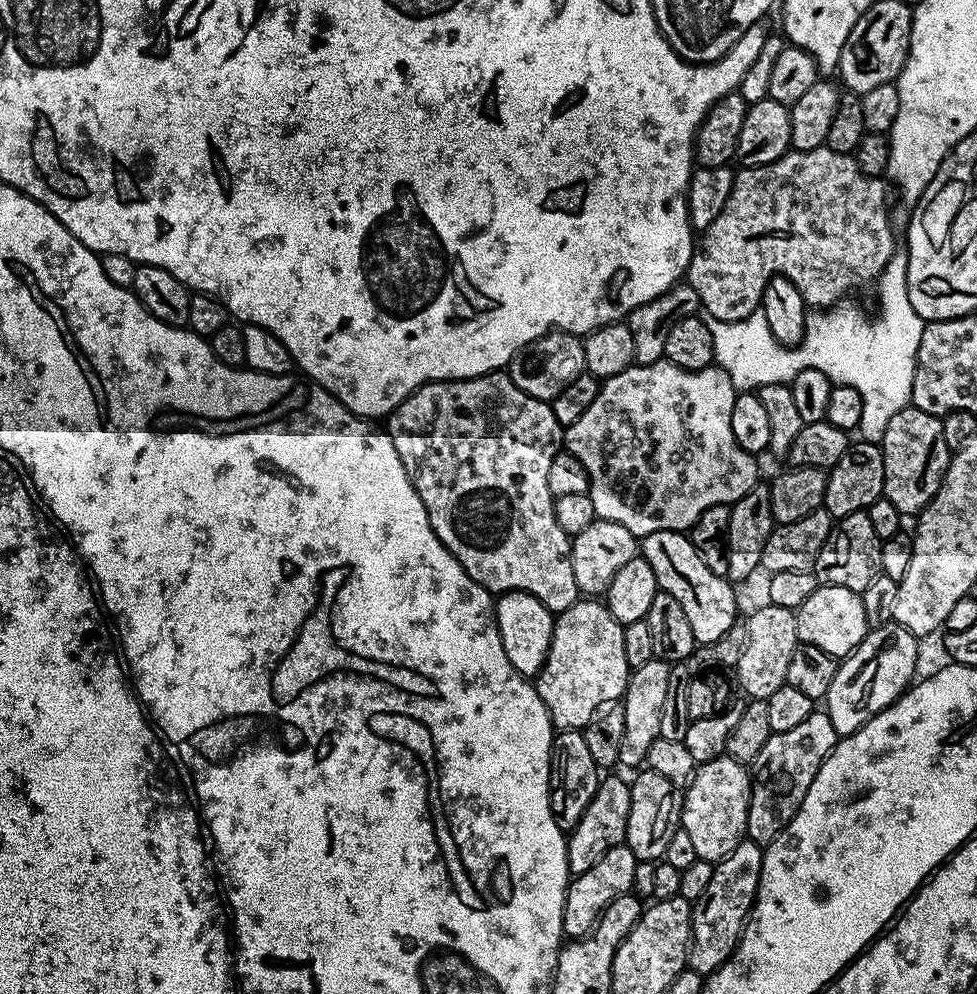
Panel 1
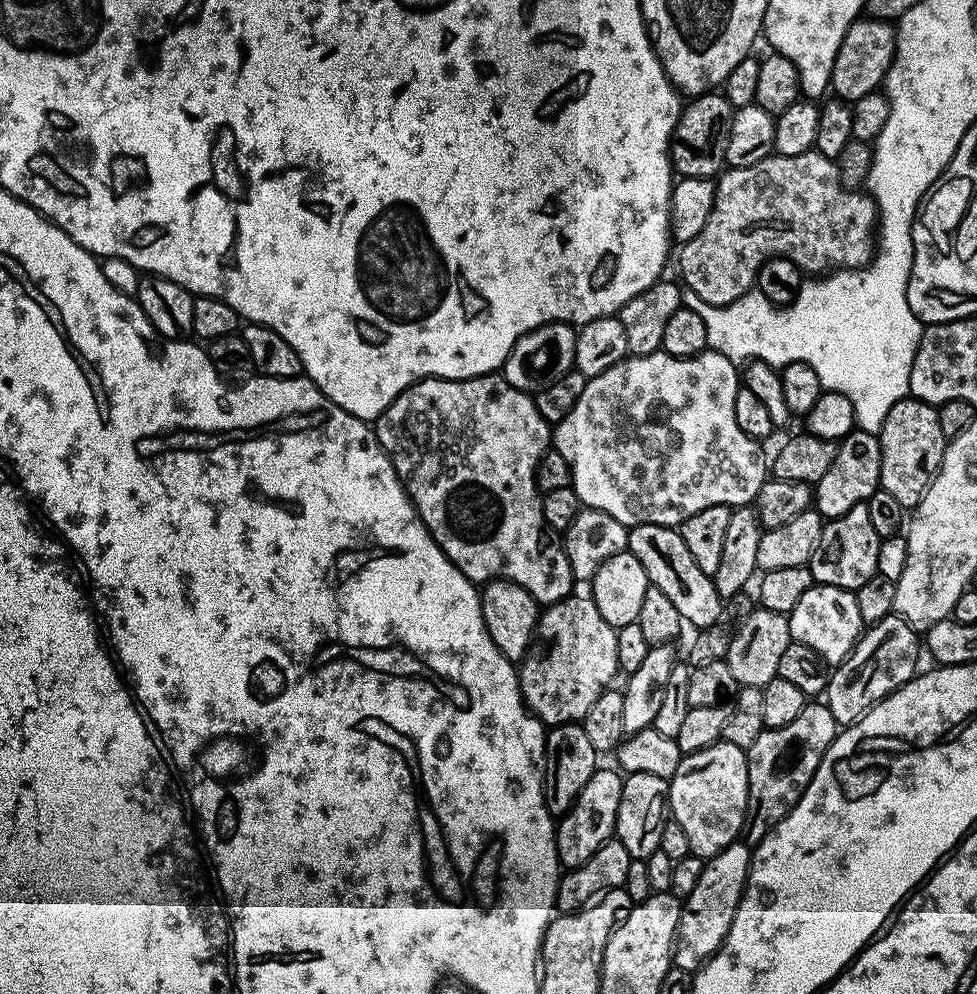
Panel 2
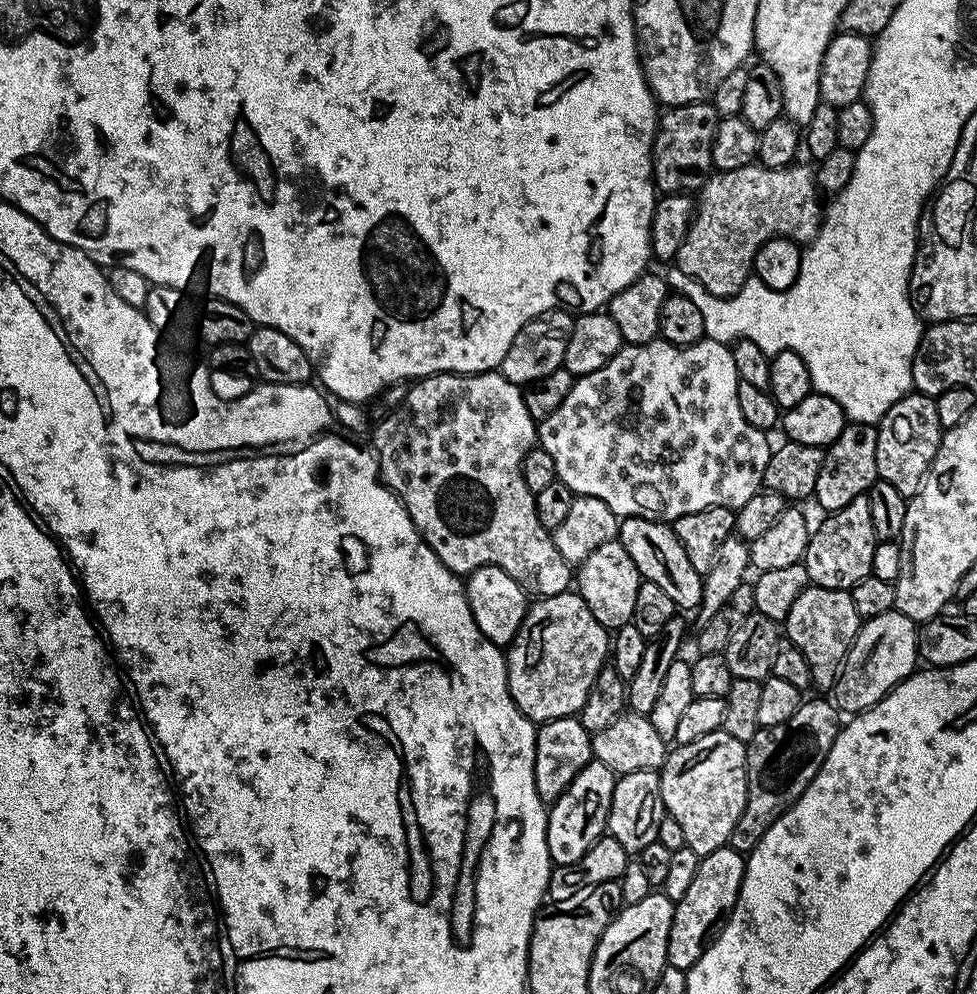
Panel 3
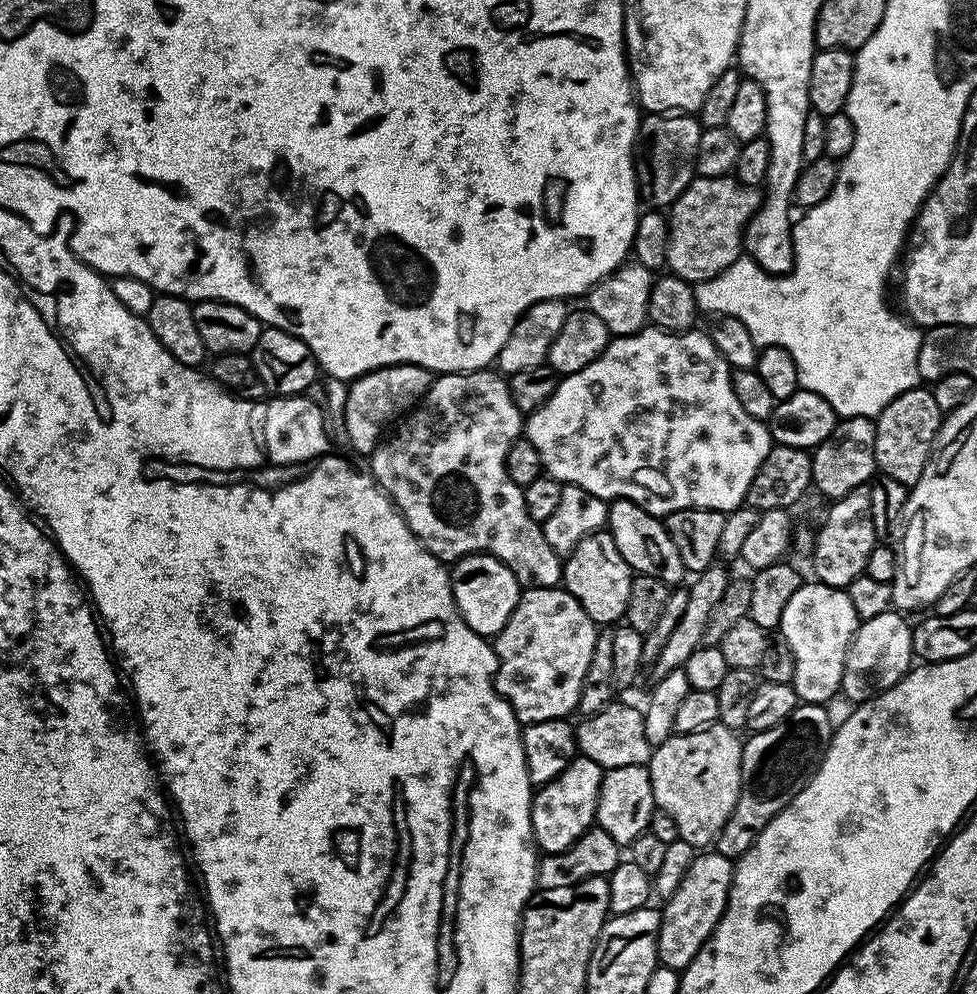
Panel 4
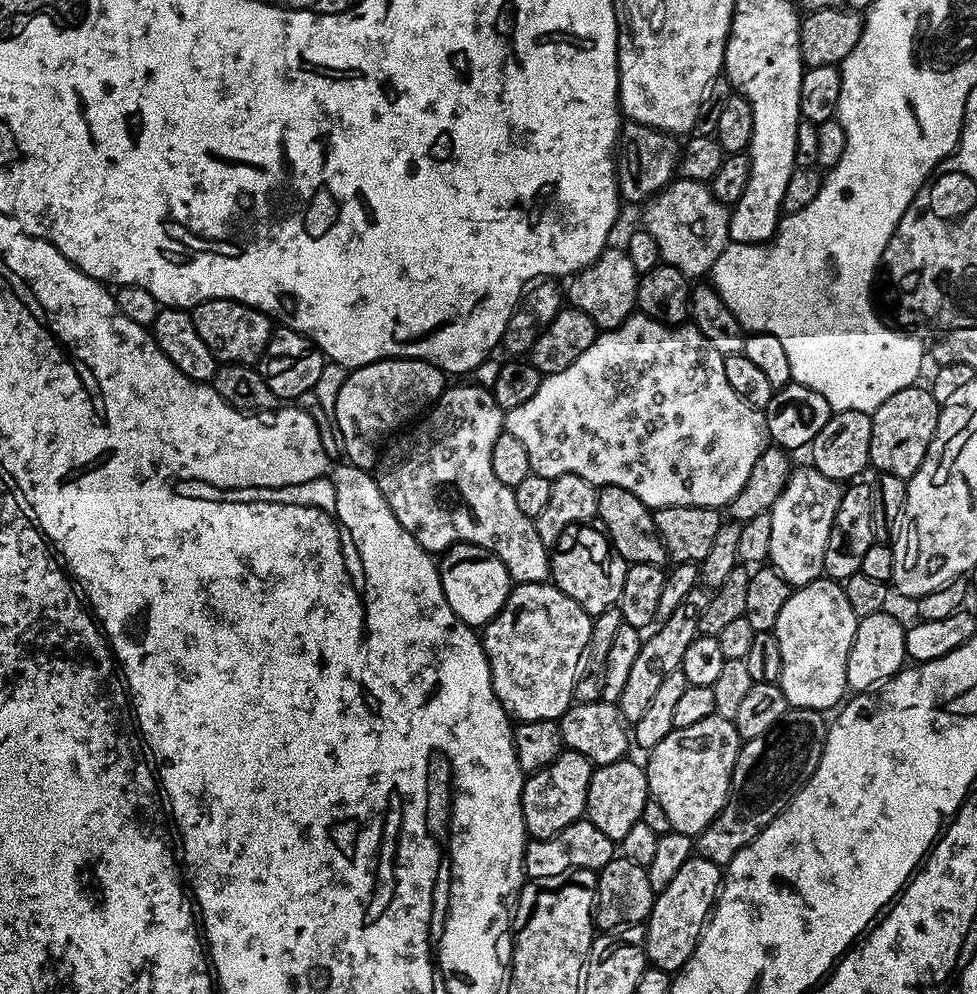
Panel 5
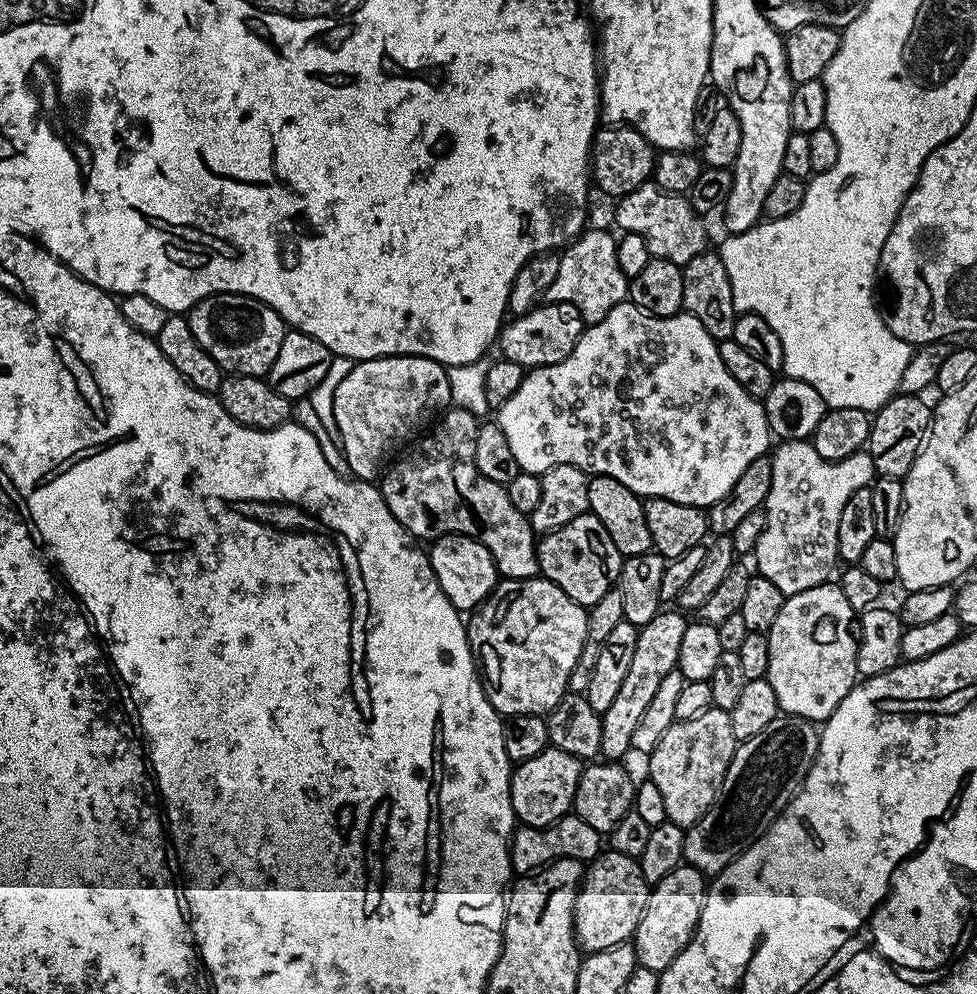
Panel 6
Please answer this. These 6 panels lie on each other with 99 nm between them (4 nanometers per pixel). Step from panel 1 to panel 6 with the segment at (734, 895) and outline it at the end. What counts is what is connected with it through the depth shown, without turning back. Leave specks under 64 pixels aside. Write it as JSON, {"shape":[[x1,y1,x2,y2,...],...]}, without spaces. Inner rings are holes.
{"shape":[[683,862,670,870,666,878,651,885,642,922,638,922,636,935,630,941,636,948,636,962,639,967,662,973,666,966,670,966,670,962,674,962,674,958,678,958,678,954,682,954,682,950,686,950,700,921,705,891,704,873]]}

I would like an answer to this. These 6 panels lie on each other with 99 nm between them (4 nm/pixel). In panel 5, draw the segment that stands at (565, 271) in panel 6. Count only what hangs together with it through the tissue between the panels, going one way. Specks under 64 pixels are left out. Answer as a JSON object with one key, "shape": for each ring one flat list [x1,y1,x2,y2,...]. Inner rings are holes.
{"shape":[[609,246,594,263,571,277,572,285,566,288,566,300,571,307,590,314,597,329,617,328,637,311,636,291,639,281,640,276,634,270,634,262,630,262,627,251,623,247]]}

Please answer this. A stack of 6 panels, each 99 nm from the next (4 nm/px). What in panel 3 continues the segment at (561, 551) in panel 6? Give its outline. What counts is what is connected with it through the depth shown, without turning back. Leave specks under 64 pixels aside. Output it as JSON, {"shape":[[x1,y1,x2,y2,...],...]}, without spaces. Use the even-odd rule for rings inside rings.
{"shape":[[619,539,610,542,602,542,586,562,578,565,578,571,574,576,575,591,590,606,590,614,598,618,601,626,609,630,615,630,631,624,634,614,634,601,638,598,638,586,642,577,638,566,630,559,630,554,621,546]]}

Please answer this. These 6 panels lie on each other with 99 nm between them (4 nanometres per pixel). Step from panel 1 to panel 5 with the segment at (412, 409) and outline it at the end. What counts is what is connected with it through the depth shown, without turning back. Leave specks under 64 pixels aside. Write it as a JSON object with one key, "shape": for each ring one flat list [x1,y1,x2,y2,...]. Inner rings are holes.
{"shape":[[475,382,456,384,453,388,452,385,445,387,444,392,436,399,435,404,427,409,407,431,397,435,395,439,381,451,380,460,377,462,374,469,374,479,378,490,382,494,382,498,386,498,390,510,394,510,394,518,398,518,398,522,402,522,404,529,407,530,427,552,443,554,454,544,476,544,480,548,485,548,487,552,494,553,502,562,502,566,506,566,508,577,516,584,542,584,545,583,550,576,549,545,544,544,542,538,538,538,535,520,526,518,526,514,522,514,522,510,518,510,518,502,514,502,512,489,502,486,502,482,498,482,498,478,494,475,494,469,490,462,490,453,494,450,494,441,498,438,500,432,505,431,505,415,506,413,498,406,498,402,494,402,491,391,487,388,480,387,480,385]]}

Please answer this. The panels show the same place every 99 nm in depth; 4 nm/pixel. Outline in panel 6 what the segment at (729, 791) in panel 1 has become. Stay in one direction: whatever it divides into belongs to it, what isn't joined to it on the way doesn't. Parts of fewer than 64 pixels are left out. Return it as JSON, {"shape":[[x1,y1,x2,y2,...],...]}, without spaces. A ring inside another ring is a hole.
{"shape":[[707,708,698,718,677,720,666,734,662,734,658,746,647,757,647,775,662,794,671,823,687,830,706,814,720,793,737,747,734,726,730,726,730,712,720,708]]}

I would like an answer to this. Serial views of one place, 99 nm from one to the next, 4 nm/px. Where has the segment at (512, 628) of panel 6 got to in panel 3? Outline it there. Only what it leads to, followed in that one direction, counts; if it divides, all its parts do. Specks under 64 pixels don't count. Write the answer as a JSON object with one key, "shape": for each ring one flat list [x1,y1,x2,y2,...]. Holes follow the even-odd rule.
{"shape":[[569,590,562,594,539,597,535,602,529,603,528,612,524,615,524,621,518,630,518,634,506,648,506,659,508,662,508,692,512,695,512,701,516,703,518,710,522,710,522,714,527,720,543,722,546,720,553,720,554,718,576,716,577,713,579,713,581,706,586,702,586,694,590,694,590,686,594,686,594,678,598,678,598,670,602,670,606,666,606,661,609,659,609,656,609,629,601,626,598,622,598,618,594,618,594,614,590,614,590,606,586,606,586,602,580,597,579,592]]}

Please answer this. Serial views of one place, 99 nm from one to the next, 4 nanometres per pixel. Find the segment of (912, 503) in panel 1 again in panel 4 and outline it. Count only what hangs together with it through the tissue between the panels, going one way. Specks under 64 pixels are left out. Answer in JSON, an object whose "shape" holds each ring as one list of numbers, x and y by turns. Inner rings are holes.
{"shape":[[924,386,906,390,880,411,874,423,877,469,883,475,894,478,894,482,902,482,906,486,916,484,918,478,922,478,922,470,934,451,936,435,939,434,942,423,942,413,938,402,934,402,934,394]]}

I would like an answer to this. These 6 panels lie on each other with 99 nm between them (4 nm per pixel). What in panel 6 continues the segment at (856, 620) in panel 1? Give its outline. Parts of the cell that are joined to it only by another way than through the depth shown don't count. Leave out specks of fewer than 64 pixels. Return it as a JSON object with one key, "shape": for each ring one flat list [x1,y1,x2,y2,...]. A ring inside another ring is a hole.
{"shape":[[825,582,787,597,778,618,774,618,774,626,767,634,770,642,770,666,766,679,770,686,774,686,774,695,778,698,781,713,801,716,813,722,828,720,830,714,834,714,838,702,842,702,842,698,846,698,846,694,850,694,850,690,858,682,858,636,854,631,854,613,850,602,846,602,846,594,842,594,835,583]]}

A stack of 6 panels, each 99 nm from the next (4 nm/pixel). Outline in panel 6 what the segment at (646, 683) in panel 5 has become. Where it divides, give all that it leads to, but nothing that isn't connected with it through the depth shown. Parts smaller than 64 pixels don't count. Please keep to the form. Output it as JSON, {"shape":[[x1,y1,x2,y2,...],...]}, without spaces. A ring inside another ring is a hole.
{"shape":[[661,610,657,616,650,618,650,622,646,622,640,628,640,633,638,634,638,646,634,650,634,659,630,666,630,671,627,672,626,678,623,680,621,688,618,689,618,695,616,695,614,698,614,703,611,704,610,710,603,712,600,718,600,721,602,722,602,746,600,747,600,756,603,757,605,761,620,762,625,759,623,757,624,755,629,755,630,749,632,747,632,739,634,738,634,730,638,726,639,720,642,718,642,710,646,710,646,706,650,706,650,702,653,700,655,692,658,691,658,685,662,683,662,678,666,678,666,674,670,674,670,670,677,668,676,663,678,662,678,646,682,646,682,637,686,635,686,626,690,620,683,611,675,611,676,612,668,612,668,610]]}

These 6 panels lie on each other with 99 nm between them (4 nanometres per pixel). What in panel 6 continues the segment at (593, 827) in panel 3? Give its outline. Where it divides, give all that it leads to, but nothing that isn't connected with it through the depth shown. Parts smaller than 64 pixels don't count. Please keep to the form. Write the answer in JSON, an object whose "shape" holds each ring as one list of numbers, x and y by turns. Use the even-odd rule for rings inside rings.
{"shape":[[551,746,542,750,542,754,534,754,534,758,519,761,513,767,510,782,510,798,517,821,529,828,548,828,569,815,573,811,581,767,582,761,577,756]]}

